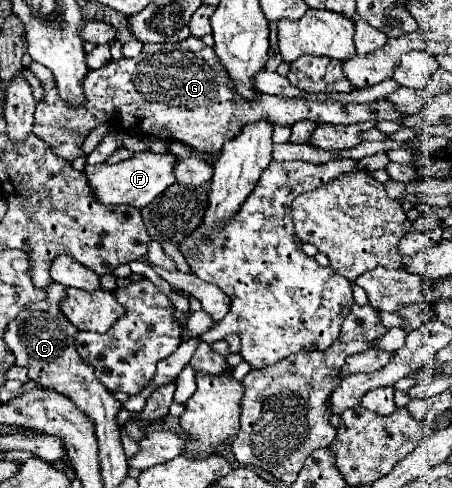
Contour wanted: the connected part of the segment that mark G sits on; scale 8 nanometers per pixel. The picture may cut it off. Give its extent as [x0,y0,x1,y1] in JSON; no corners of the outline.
[31,36,403,162]

